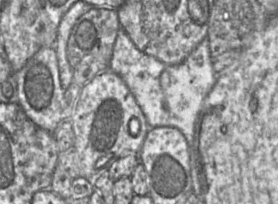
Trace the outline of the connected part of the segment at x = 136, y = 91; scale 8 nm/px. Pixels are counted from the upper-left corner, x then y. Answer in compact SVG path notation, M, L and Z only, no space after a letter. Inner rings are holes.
M120 28L108 66L125 82L150 127L176 127L191 147L196 119L205 97L217 79L207 38L203 39L182 63L168 65L140 51ZM163 71L167 71L170 75L170 84L164 89L160 85L160 75Z

